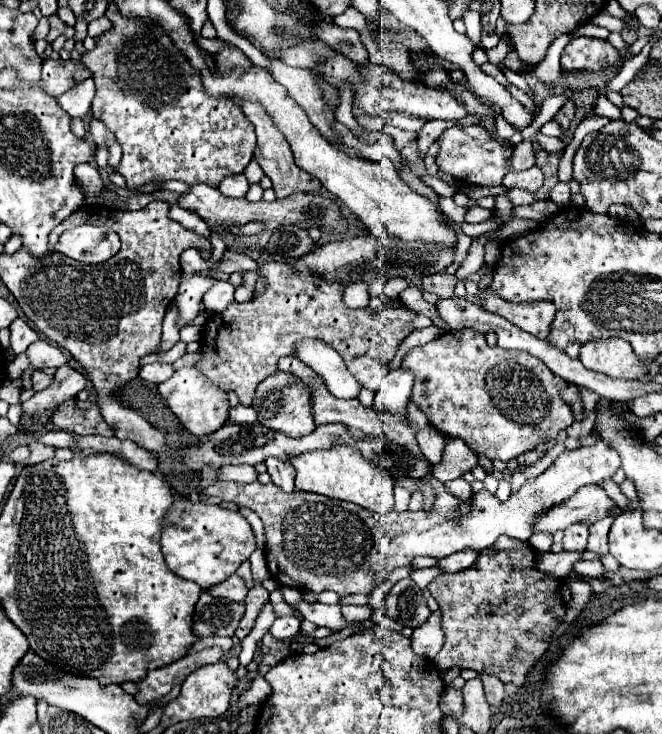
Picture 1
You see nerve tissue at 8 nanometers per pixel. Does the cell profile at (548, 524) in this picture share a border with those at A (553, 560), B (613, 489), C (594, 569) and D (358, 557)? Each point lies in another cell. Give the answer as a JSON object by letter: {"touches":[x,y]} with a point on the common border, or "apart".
{"A":"apart","B":{"touches":[608,496]},"C":"apart","D":{"touches":[560,503]}}

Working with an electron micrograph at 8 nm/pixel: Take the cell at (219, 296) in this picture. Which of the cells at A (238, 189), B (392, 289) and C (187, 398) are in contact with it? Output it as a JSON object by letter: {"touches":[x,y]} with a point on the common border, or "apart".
{"A":"apart","B":"apart","C":"apart"}

